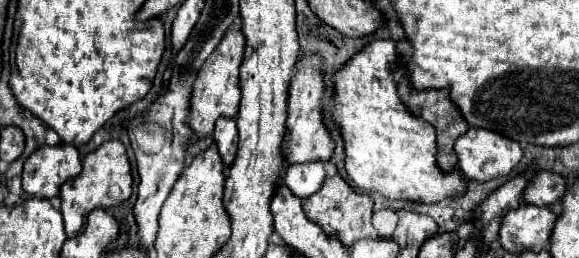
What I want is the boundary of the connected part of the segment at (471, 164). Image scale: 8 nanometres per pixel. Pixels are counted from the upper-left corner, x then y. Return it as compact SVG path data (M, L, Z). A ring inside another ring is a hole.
M470 128L462 138L456 140L454 150L458 154L458 168L464 172L464 176L480 182L486 182L498 176L508 176L512 168L522 160L522 148L518 142L486 128Z

